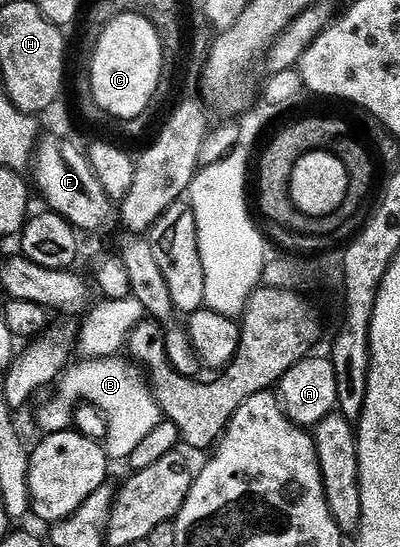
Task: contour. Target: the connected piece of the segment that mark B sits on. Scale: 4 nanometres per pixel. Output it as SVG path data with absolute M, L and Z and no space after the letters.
M125 356L79 362L78 366L70 365L64 371L66 396L75 402L74 404L89 403L101 411L106 420L103 445L110 459L131 457L152 436L153 429L163 422L161 406L157 403L157 397L154 396L153 388L149 385L142 367Z

